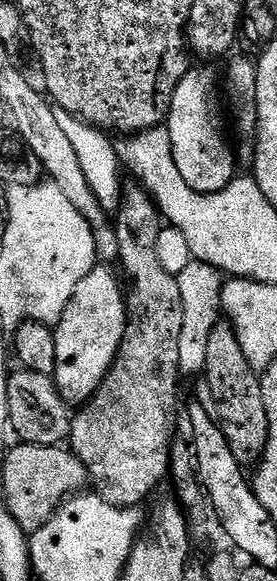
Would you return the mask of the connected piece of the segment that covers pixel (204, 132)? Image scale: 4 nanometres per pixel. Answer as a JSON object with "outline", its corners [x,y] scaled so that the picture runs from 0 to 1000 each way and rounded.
{"outline":[[[711,114],[686,115],[682,122],[668,126],[664,134],[646,141],[646,148],[632,155],[632,162],[610,177],[610,198],[603,201],[603,219],[617,231],[617,258],[632,272],[632,286],[646,286],[646,299],[661,299],[661,313],[675,313],[675,320],[690,320],[690,327],[708,330],[787,330],[805,327],[827,315],[848,308],[848,294],[841,296],[841,269],[848,275],[848,262],[827,256],[827,248],[812,243],[812,220],[798,215],[798,193],[769,177],[791,172],[791,131],[765,124],[755,117],[711,117]]]}

